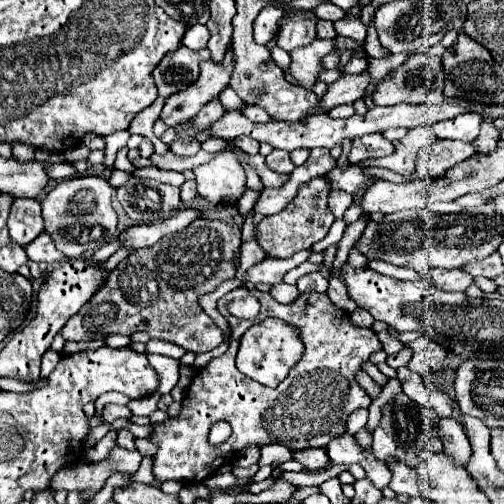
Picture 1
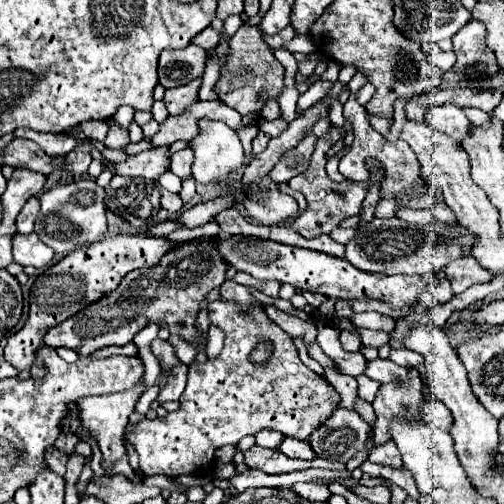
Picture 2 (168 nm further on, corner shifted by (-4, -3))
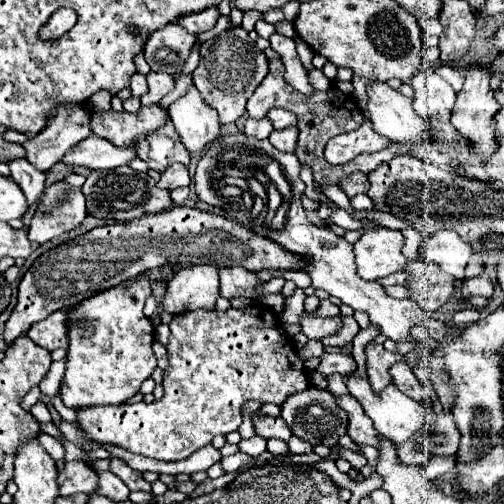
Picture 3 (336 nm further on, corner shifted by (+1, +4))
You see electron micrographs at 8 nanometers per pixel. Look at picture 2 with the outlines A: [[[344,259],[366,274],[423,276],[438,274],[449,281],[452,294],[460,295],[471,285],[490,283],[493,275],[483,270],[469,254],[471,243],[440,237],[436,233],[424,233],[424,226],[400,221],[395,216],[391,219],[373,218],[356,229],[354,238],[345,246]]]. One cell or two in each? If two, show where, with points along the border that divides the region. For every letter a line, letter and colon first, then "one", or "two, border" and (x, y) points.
A: two, border (469, 254), (451, 259), (442, 268), (441, 273)

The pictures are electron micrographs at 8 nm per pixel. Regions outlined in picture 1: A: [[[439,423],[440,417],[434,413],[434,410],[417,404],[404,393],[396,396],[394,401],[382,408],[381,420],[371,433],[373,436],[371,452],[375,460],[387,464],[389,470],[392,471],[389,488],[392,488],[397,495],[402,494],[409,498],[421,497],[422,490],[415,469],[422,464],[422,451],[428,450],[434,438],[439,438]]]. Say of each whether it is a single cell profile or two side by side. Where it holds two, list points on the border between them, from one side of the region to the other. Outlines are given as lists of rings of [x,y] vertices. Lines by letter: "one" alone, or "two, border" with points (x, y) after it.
A: two, border (387, 464), (390, 462), (402, 462), (414, 469)

